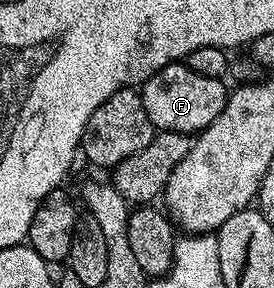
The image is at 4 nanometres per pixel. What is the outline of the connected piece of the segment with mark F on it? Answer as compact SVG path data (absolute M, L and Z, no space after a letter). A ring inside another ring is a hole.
M175 63L156 71L146 84L141 86L144 111L148 111L148 119L155 130L168 133L184 133L197 135L214 122L216 115L224 111L228 100L228 89L216 77L196 75L185 63Z

